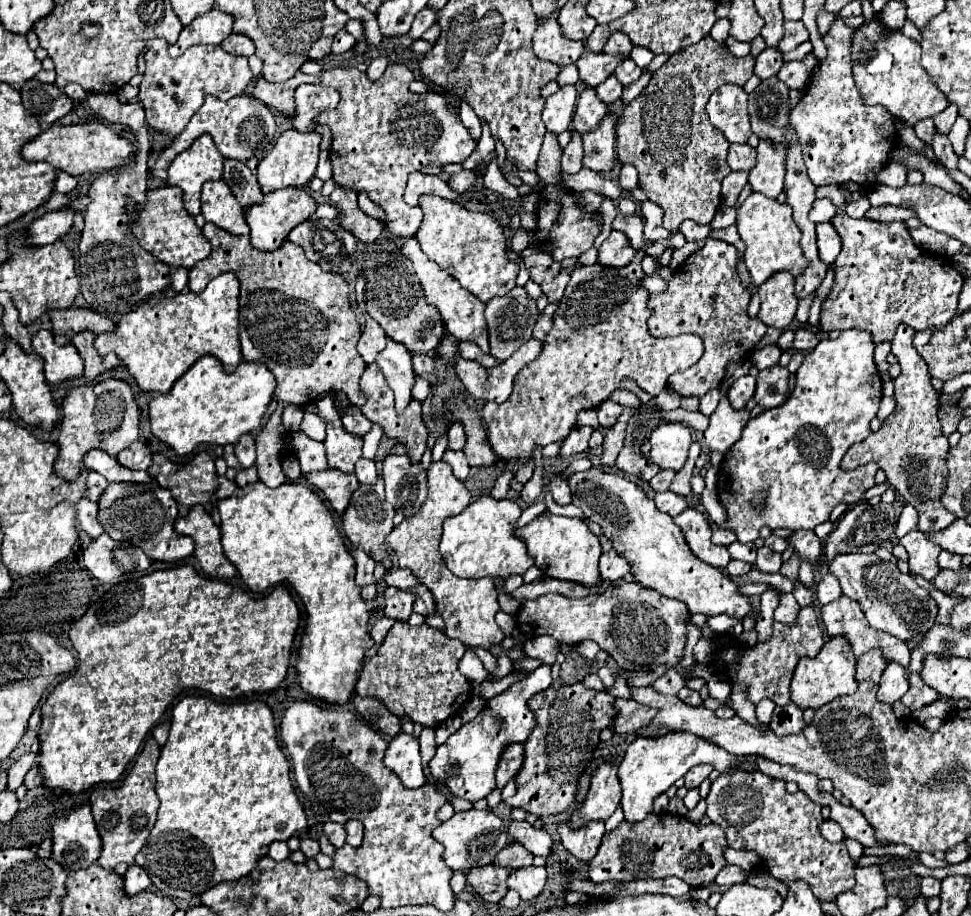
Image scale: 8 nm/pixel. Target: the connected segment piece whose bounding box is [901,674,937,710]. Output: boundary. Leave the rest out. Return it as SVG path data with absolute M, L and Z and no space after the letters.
M909 674L909 686L911 686L909 692L901 698L901 702L903 702L907 708L919 710L919 708L923 708L923 706L927 706L927 704L931 704L931 702L937 700L935 690L931 690L931 688L921 680L919 674Z

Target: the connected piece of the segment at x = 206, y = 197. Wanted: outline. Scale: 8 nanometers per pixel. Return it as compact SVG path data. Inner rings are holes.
M223 180L205 182L201 202L203 202L201 212L207 222L211 222L211 224L227 230L229 234L235 234L235 236L249 234L245 212Z

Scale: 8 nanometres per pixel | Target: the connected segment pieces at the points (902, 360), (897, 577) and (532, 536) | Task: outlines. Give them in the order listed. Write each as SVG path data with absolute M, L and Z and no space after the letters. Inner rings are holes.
M899 326L891 342L893 356L901 368L899 377L893 380L895 386L895 412L883 422L881 430L871 434L867 440L851 446L841 460L843 470L855 470L867 462L877 462L877 466L887 474L889 484L897 494L919 512L919 532L939 532L951 526L955 516L943 508L941 494L947 480L947 452L949 442L941 432L937 420L937 400L939 394L931 386L925 360L913 346L915 332L909 326Z
M839 554L829 564L829 572L839 578L843 594L859 602L869 624L877 630L909 642L935 624L937 602L909 574L903 574L895 562L885 562L877 554Z
M545 512L543 516L535 518L527 526L517 528L515 536L525 542L529 556L535 558L535 566L543 572L543 576L555 578L555 580L577 582L581 586L595 586L601 580L599 538L587 528L587 524L583 520L563 518L563 516Z

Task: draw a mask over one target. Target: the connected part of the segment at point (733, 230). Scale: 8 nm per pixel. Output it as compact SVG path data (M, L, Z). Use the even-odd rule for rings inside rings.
M736 224L726 229L711 230L708 238L710 237L734 245L737 248L738 256L744 256L745 244L738 235Z

